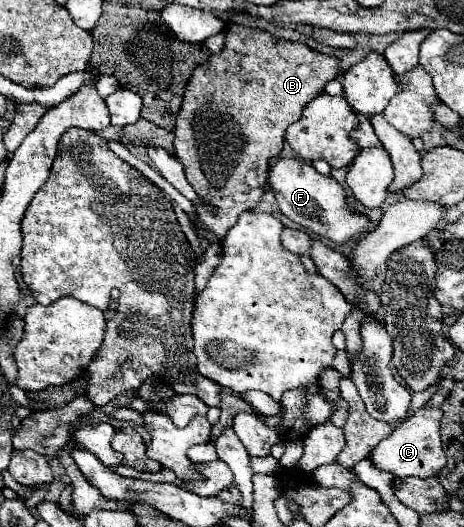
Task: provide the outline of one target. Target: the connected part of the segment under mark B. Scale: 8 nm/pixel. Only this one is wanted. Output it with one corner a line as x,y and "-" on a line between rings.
228,23
224,35
224,49
216,55
210,55
204,65
194,69
194,75
186,85
184,101
174,127
176,157
182,161
190,185
206,203
218,207
218,211
212,213
198,205
196,211
200,223
202,227
212,229
220,239
224,239
226,231
236,223
238,215
254,209
266,193
268,171
272,165
270,159
280,155
288,125
298,121
306,103
322,95
326,83
342,73
338,57
314,51
300,41
278,39
264,29

